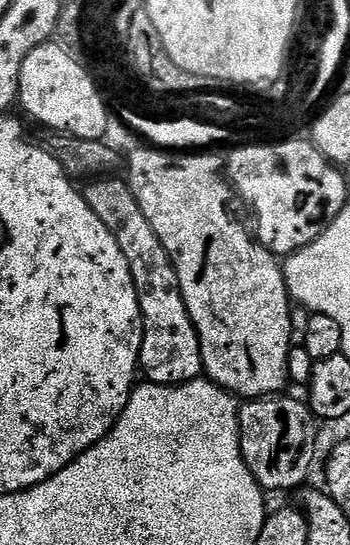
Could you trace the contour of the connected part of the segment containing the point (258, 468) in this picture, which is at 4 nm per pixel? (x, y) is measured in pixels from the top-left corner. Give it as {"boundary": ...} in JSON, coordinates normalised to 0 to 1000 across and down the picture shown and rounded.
{"boundary":[[[826,721],[760,725],[754,732],[714,732],[683,747],[689,829],[760,903],[826,901],[883,872],[894,840],[906,835],[906,782],[880,738],[834,732]]]}

